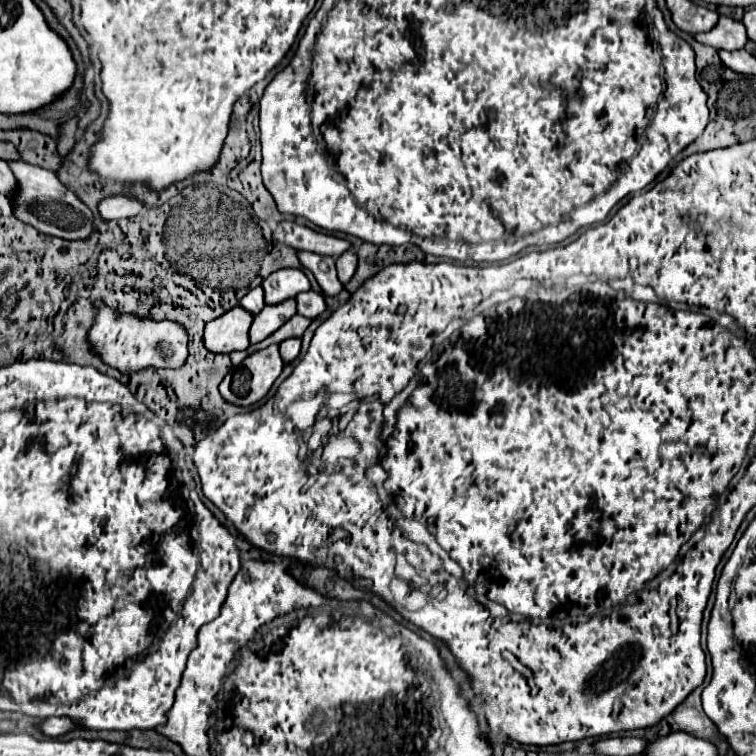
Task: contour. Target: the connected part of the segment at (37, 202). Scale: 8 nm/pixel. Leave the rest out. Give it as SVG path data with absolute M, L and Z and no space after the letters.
M12 161L10 163L12 173L18 179L18 193L14 197L14 215L20 221L26 221L28 225L36 227L40 233L64 237L66 241L78 241L78 239L88 239L94 233L94 213L86 203L78 199L74 191L64 187L54 171L28 165L24 161Z

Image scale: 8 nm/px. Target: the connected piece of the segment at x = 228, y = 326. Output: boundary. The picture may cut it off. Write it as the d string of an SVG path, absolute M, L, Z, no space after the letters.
M234 307L222 317L210 321L204 331L206 349L212 353L232 353L248 349L248 329L252 323L252 315L242 309Z

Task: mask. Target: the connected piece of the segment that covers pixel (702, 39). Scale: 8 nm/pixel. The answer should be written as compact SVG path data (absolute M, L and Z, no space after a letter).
M720 15L714 29L694 35L694 39L698 43L710 45L714 49L726 49L726 51L742 49L746 45L746 41L748 41L744 25L740 21L734 21L732 17L726 17L726 15Z

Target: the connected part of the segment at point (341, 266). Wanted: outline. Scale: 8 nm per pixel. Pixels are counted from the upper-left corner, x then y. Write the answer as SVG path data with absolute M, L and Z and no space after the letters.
M348 251L348 253L344 253L342 257L338 257L338 259L336 259L336 269L338 269L338 279L340 279L340 283L346 285L346 283L354 277L356 267L358 267L358 257L356 257L356 253Z

